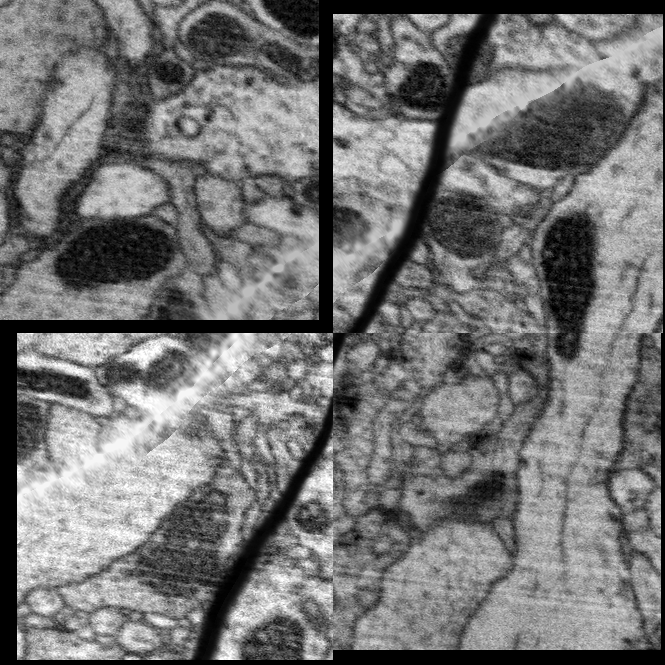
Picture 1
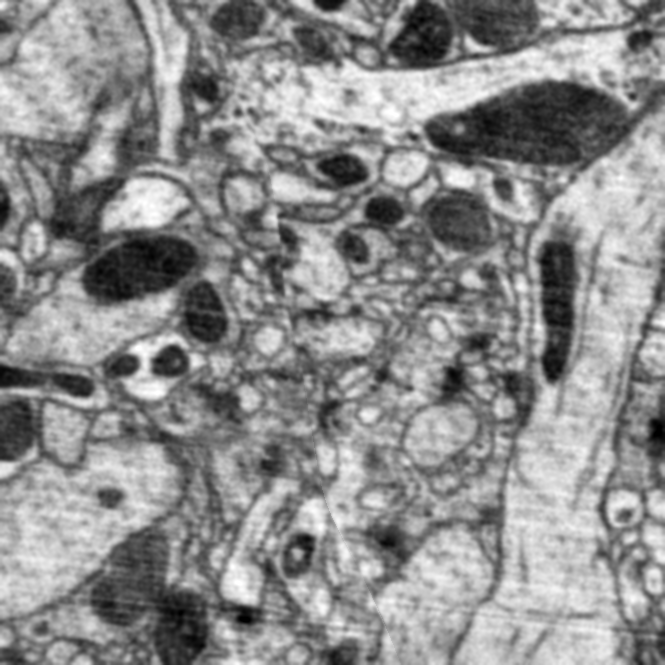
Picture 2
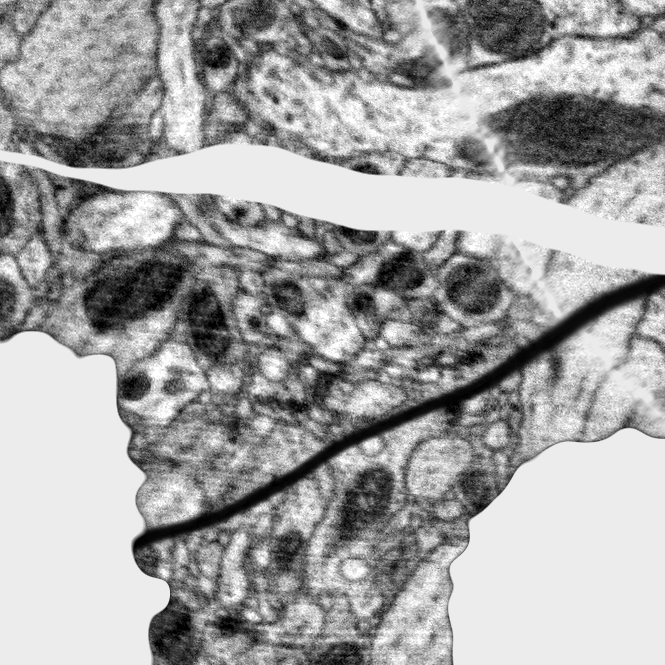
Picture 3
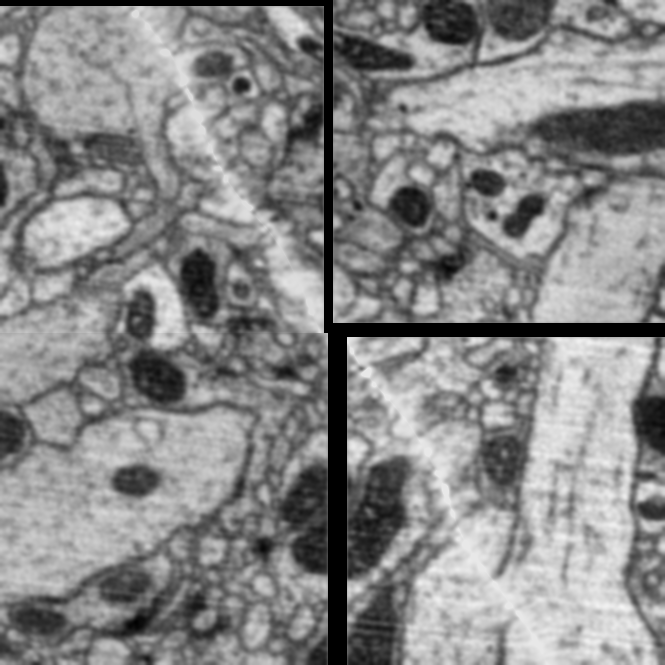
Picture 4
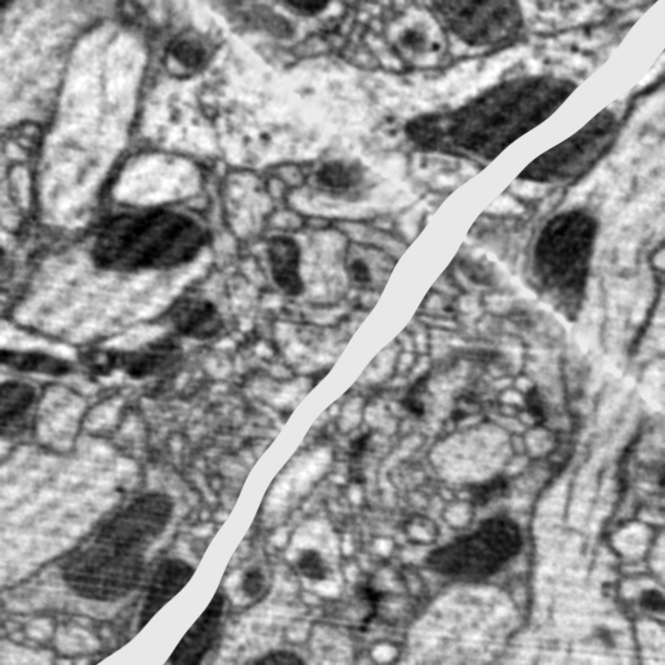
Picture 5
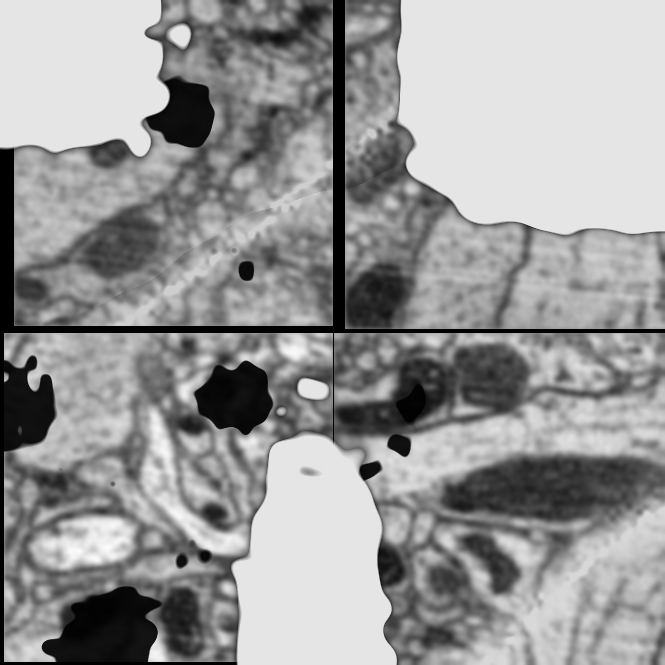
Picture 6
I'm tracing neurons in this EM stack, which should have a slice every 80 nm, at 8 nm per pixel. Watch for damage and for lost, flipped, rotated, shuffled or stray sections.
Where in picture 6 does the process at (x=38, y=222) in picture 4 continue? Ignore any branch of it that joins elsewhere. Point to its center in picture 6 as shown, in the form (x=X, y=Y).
(x=91, y=540)

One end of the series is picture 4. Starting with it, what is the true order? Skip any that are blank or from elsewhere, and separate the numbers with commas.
4, 6, 3, 2, 1, 5

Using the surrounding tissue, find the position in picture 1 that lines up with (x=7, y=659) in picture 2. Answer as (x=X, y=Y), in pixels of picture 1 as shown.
(x=52, y=627)

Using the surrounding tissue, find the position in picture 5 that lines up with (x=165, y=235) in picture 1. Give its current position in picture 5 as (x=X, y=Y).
(x=191, y=226)

